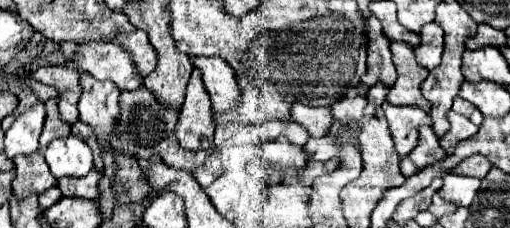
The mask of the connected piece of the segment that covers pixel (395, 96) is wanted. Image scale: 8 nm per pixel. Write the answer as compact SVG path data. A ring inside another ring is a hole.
M402 41L390 45L392 59L398 71L398 79L388 93L388 103L392 105L414 105L422 111L430 111L430 103L420 93L420 83L426 79L428 69L420 67L414 57L414 47Z

